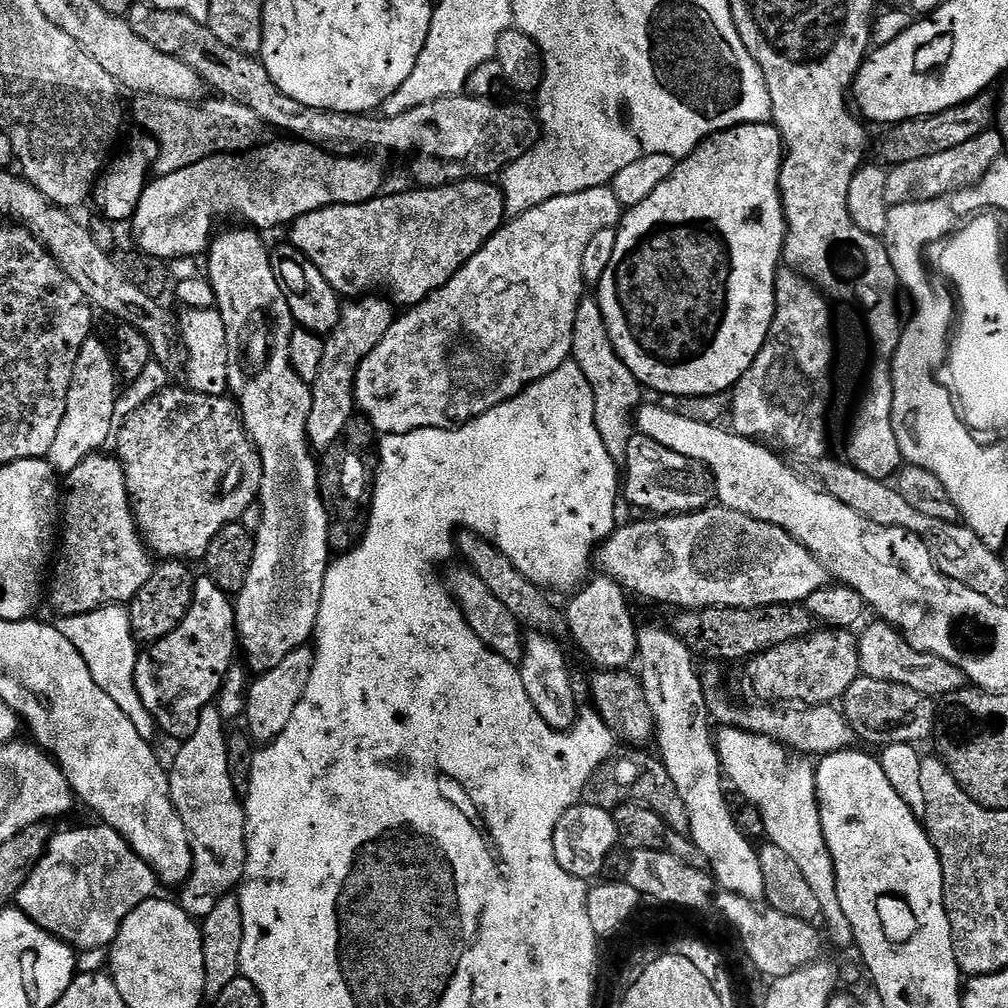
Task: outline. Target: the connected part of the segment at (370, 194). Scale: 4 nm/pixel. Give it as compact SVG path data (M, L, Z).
M288 142L292 144L268 144L265 148L263 146L257 147L251 153L252 168L247 164L245 157L240 154L227 154L206 157L197 164L186 166L185 169L180 169L176 173L166 174L165 176L156 176L151 182L145 184L144 193L138 202L138 206L134 210L134 231L136 233L136 244L142 252L148 253L157 261L172 260L175 256L196 256L205 251L209 247L210 241L213 239L214 231L212 227L215 226L216 220L220 220L223 216L228 216L233 212L236 216L245 216L247 223L253 229L265 230L264 228L276 228L279 224L285 226L291 225L299 216L304 216L308 212L313 212L319 208L328 208L331 204L361 204L367 200L374 200L377 196L381 195L384 184L384 172L375 164L375 159L361 158L358 156L331 156L330 153L324 152L321 148L315 148L312 144L303 142Z

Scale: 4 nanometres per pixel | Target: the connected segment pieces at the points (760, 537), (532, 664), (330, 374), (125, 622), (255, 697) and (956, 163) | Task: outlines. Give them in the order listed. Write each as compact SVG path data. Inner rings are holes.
M709 506L701 512L648 519L652 520L617 527L598 548L598 564L600 560L603 571L629 593L637 592L648 600L661 600L664 604L677 604L675 607L680 610L699 610L804 604L810 594L829 587L828 569L809 548L786 530L733 508Z
M533 631L525 637L524 657L520 661L518 676L534 708L549 726L556 731L571 731L578 718L578 700L568 670L566 656L551 635Z
M365 294L359 298L349 299L347 303L341 307L337 325L324 340L326 342L324 353L320 356L320 369L316 372L316 382L311 385L313 410L309 416L307 432L310 445L318 452L328 449L336 440L338 442L343 437L346 422L357 411L358 370L370 354L370 350L390 330L398 315L393 301L380 294Z
M108 605L96 611L87 612L84 615L61 617L55 621L55 626L59 630L59 633L82 654L83 661L86 662L90 674L94 677L94 682L98 683L98 686L102 687L103 692L110 695L110 698L114 700L114 704L130 718L130 722L134 724L134 728L138 731L138 734L147 740L153 739L152 736L155 732L158 732L158 724L154 715L147 710L146 705L141 700L141 695L135 682L135 672L140 655L140 648L138 647L140 646L135 633L132 631L132 620L129 609L123 605Z
M311 647L296 648L274 670L257 675L247 689L246 719L248 732L257 740L257 745L267 746L286 730L290 714L304 696L306 686L312 677L312 667L316 657Z
M991 128L984 131L978 138L970 139L965 145L954 146L945 153L934 154L933 157L920 158L917 161L897 164L891 167L887 173L885 197L889 207L894 205L917 204L920 201L939 200L943 196L952 195L955 192L964 191L979 184L980 180L991 173L994 162L1006 148L1006 142L997 129Z

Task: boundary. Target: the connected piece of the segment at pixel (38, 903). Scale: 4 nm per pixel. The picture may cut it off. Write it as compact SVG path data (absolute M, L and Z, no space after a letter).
M105 824L97 825L55 833L48 841L48 851L14 897L15 907L79 951L113 945L125 918L158 889L156 872L141 859L121 832Z

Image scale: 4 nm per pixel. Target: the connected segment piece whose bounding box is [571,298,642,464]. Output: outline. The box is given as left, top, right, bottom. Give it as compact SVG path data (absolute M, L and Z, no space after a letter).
M585 298L580 302L578 318L574 322L574 342L572 343L571 359L580 367L582 374L590 382L596 403L596 425L606 450L617 464L627 461L629 442L634 435L634 413L641 407L640 379L632 373L629 361L624 361L616 353L613 337L608 336L603 322L603 312L597 301Z

